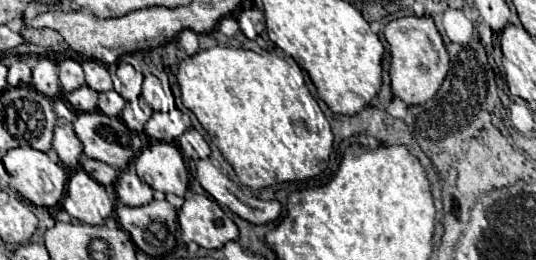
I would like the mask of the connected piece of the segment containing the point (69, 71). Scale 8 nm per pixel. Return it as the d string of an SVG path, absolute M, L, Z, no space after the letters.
M66 58L64 62L60 62L58 74L60 74L60 84L62 84L64 92L72 92L72 90L76 90L76 88L86 84L82 66L72 58Z

